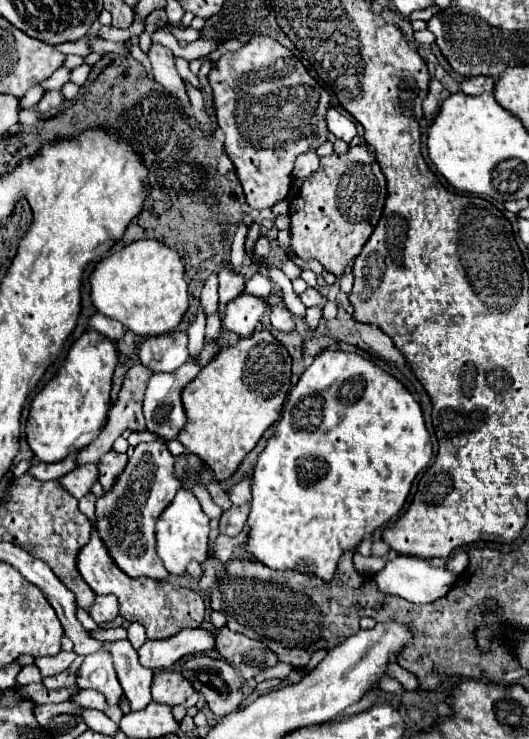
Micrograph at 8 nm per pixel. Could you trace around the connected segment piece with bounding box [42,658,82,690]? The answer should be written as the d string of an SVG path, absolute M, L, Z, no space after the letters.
M76 658L74 662L72 662L72 666L68 666L68 670L64 670L64 672L60 672L60 674L56 674L56 676L48 676L48 678L44 678L42 682L44 682L44 686L46 688L64 688L64 686L76 686L76 670L80 668L80 664L82 664L82 658Z

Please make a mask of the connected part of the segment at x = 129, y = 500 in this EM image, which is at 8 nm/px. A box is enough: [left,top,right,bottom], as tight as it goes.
[96,442,182,580]

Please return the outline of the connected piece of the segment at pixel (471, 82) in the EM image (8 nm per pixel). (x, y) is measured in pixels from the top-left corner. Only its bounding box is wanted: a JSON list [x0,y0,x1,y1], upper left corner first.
[460,76,494,96]

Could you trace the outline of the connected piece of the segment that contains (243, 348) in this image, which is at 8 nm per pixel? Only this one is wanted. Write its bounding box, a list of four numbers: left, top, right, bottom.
[178,330,290,480]

